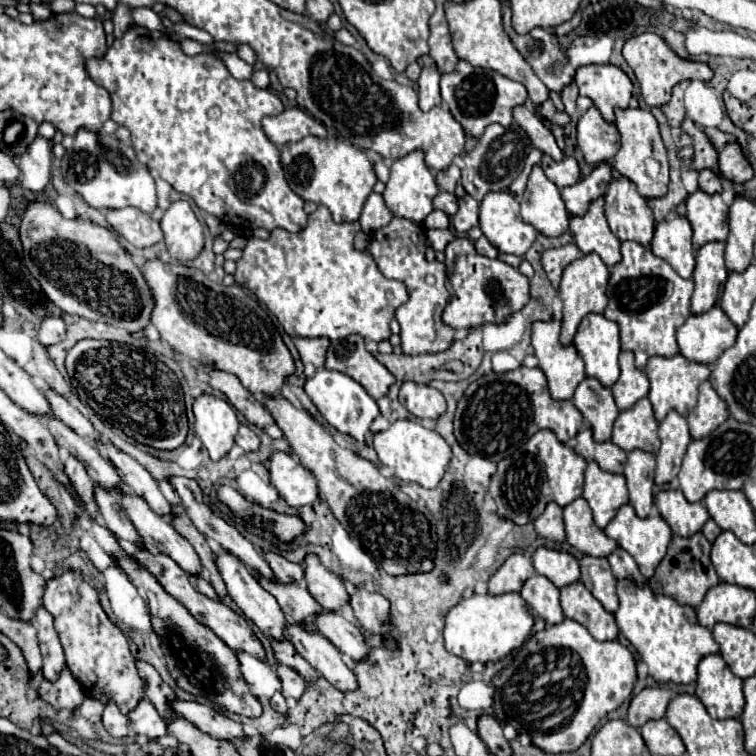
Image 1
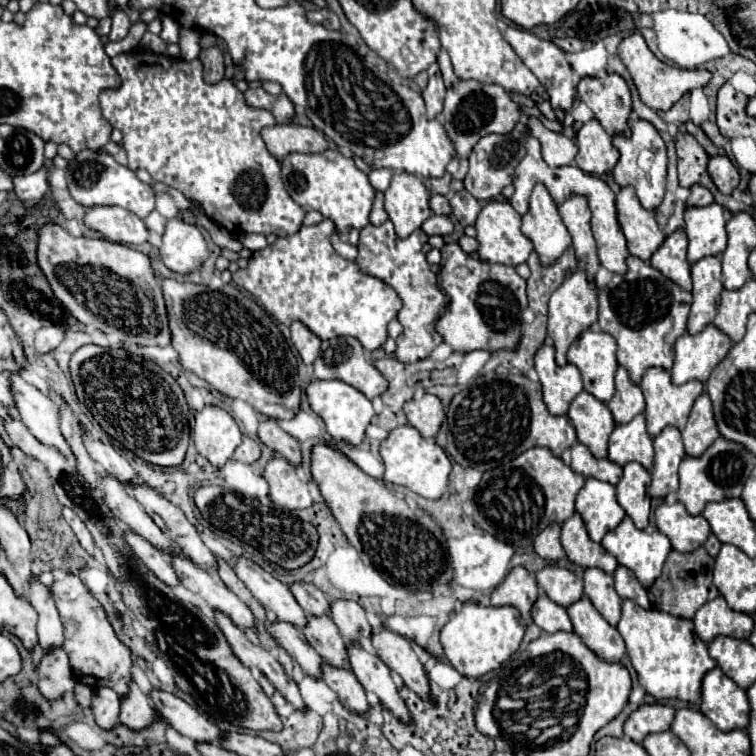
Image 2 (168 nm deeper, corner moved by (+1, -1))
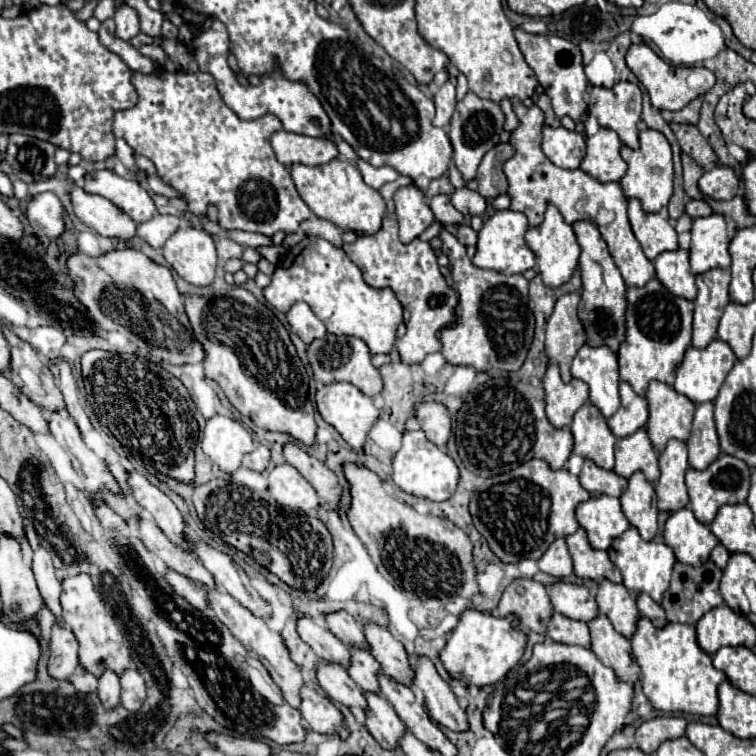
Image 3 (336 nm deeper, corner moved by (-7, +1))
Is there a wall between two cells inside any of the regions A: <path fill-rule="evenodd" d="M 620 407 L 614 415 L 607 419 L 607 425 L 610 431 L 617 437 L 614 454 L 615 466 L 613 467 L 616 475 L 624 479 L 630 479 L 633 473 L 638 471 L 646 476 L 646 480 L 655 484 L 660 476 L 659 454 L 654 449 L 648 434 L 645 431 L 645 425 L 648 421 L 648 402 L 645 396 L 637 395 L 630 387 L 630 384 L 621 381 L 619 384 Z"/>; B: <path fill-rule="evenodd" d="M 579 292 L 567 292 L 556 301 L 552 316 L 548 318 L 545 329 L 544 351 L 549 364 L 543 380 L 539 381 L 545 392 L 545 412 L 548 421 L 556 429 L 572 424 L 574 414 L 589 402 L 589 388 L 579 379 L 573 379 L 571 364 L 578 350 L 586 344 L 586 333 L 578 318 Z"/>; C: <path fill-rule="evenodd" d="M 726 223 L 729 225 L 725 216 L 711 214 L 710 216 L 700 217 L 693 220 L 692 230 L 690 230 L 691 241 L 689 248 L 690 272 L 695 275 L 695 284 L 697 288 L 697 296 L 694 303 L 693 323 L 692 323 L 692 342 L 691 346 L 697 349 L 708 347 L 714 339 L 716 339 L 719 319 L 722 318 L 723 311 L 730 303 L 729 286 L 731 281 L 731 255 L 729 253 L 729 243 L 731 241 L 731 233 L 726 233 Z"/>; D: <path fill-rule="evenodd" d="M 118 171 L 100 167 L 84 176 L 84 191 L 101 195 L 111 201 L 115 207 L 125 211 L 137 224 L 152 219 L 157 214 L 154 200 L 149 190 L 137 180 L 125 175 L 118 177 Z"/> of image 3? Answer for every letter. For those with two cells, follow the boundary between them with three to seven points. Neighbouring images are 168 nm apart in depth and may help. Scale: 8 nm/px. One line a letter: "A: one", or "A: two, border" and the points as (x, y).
A: two, border (644, 428), (638, 428), (633, 433), (617, 439)
B: two, border (550, 363), (553, 362), (559, 368), (560, 378), (564, 382), (568, 382), (572, 377)
C: two, border (728, 270), (724, 268), (711, 268), (695, 276)
D: one

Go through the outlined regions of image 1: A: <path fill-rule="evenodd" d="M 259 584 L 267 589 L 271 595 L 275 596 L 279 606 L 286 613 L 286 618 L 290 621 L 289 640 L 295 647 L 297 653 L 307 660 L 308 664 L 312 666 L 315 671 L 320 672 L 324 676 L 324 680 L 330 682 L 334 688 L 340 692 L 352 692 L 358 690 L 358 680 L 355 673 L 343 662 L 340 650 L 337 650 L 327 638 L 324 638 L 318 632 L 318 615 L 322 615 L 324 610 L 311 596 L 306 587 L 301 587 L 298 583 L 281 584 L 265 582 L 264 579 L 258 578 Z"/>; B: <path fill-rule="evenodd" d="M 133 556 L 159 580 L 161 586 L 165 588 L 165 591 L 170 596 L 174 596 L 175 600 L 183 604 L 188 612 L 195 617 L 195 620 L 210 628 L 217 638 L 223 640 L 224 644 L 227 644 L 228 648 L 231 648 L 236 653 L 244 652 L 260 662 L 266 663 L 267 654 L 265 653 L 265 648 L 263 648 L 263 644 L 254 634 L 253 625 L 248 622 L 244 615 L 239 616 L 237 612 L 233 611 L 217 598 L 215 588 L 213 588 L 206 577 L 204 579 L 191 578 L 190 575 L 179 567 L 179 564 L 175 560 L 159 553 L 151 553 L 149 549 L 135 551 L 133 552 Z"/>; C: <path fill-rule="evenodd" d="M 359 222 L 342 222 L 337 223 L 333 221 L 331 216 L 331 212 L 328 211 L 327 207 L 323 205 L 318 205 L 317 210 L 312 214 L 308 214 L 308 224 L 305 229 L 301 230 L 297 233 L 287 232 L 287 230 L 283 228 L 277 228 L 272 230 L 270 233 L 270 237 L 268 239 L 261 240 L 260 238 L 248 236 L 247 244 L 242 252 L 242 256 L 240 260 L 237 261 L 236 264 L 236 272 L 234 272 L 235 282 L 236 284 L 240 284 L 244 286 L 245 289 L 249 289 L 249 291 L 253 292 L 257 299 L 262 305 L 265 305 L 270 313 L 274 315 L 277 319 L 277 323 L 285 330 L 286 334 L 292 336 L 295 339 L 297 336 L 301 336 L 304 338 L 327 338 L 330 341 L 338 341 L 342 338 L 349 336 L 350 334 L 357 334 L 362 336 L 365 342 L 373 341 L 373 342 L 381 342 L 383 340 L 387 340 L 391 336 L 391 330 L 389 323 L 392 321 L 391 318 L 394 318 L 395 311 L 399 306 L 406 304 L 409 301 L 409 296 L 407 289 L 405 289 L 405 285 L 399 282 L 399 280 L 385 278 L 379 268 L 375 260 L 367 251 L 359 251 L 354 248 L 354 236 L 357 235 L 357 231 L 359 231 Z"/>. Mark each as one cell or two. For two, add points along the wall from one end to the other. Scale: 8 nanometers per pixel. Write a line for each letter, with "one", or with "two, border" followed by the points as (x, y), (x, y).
A: two, border (290, 623), (297, 623), (305, 631), (317, 631)
B: two, border (191, 578), (189, 580), (203, 593), (209, 597), (216, 598)
C: one

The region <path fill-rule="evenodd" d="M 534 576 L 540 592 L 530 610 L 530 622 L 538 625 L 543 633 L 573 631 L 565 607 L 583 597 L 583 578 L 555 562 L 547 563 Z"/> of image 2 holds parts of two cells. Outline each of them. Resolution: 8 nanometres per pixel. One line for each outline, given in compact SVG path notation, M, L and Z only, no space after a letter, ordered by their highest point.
M547 563L534 574L540 591L562 607L573 605L583 597L583 578L576 576L560 563Z
M539 592L538 598L530 610L530 622L538 625L543 633L557 633L557 631L573 631L567 609L551 601L550 597Z

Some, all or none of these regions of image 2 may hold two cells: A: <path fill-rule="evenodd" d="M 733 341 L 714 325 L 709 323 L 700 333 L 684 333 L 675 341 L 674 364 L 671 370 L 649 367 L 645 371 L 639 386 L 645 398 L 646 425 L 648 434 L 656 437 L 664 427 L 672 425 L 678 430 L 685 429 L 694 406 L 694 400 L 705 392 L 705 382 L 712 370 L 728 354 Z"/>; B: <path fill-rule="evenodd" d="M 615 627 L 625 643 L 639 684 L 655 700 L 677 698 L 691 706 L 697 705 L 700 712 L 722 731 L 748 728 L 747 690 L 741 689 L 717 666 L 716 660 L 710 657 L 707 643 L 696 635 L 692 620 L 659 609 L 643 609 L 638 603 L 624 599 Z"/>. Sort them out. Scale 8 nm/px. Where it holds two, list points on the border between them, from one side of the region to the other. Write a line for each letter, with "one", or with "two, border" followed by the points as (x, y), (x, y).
A: two, border (671, 370), (670, 379), (675, 384), (681, 384), (692, 379), (704, 382)
B: two, border (716, 666), (710, 668), (701, 678), (700, 697), (697, 705)

